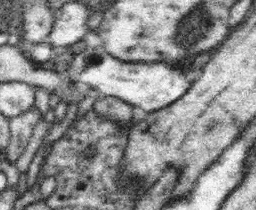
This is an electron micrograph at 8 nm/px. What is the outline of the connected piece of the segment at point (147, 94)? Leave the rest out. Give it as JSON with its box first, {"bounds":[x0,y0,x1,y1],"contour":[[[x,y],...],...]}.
{"bounds":[67,44,196,112],"contour":[[[82,44],[74,48],[74,59],[68,65],[67,75],[72,82],[96,89],[101,96],[112,96],[120,101],[138,106],[147,112],[166,107],[178,99],[194,81],[196,67],[170,69],[165,63],[124,63],[112,57],[104,46],[92,49]]]}

